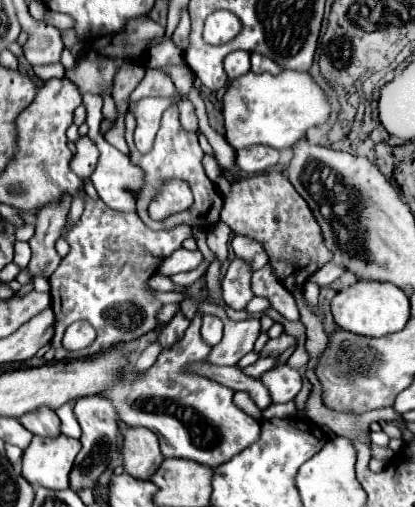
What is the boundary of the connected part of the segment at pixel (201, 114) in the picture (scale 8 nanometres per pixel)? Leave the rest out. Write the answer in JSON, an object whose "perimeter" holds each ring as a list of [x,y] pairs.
{"perimeter":[[[195,87],[188,94],[188,98],[195,107],[195,113],[199,120],[199,130],[207,137],[218,164],[222,169],[230,170],[234,165],[236,151],[225,141],[222,135],[209,125],[204,101]]]}

